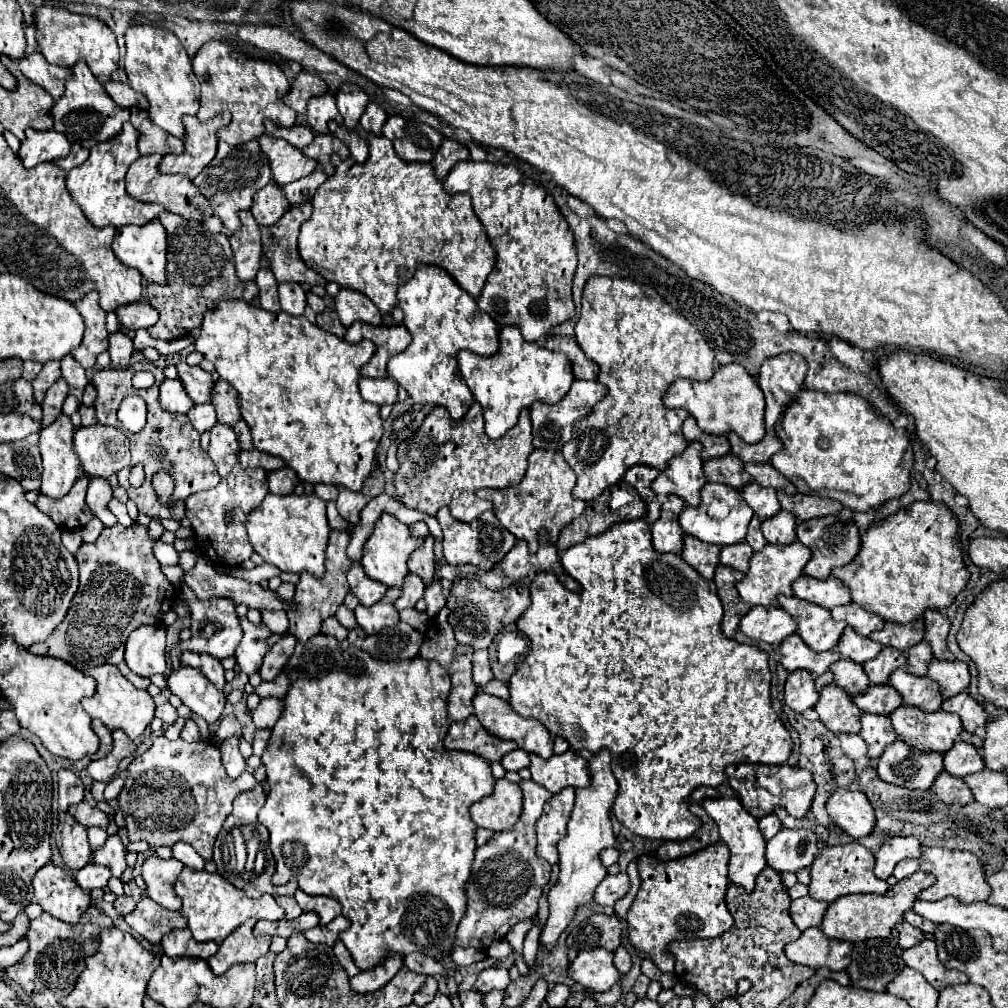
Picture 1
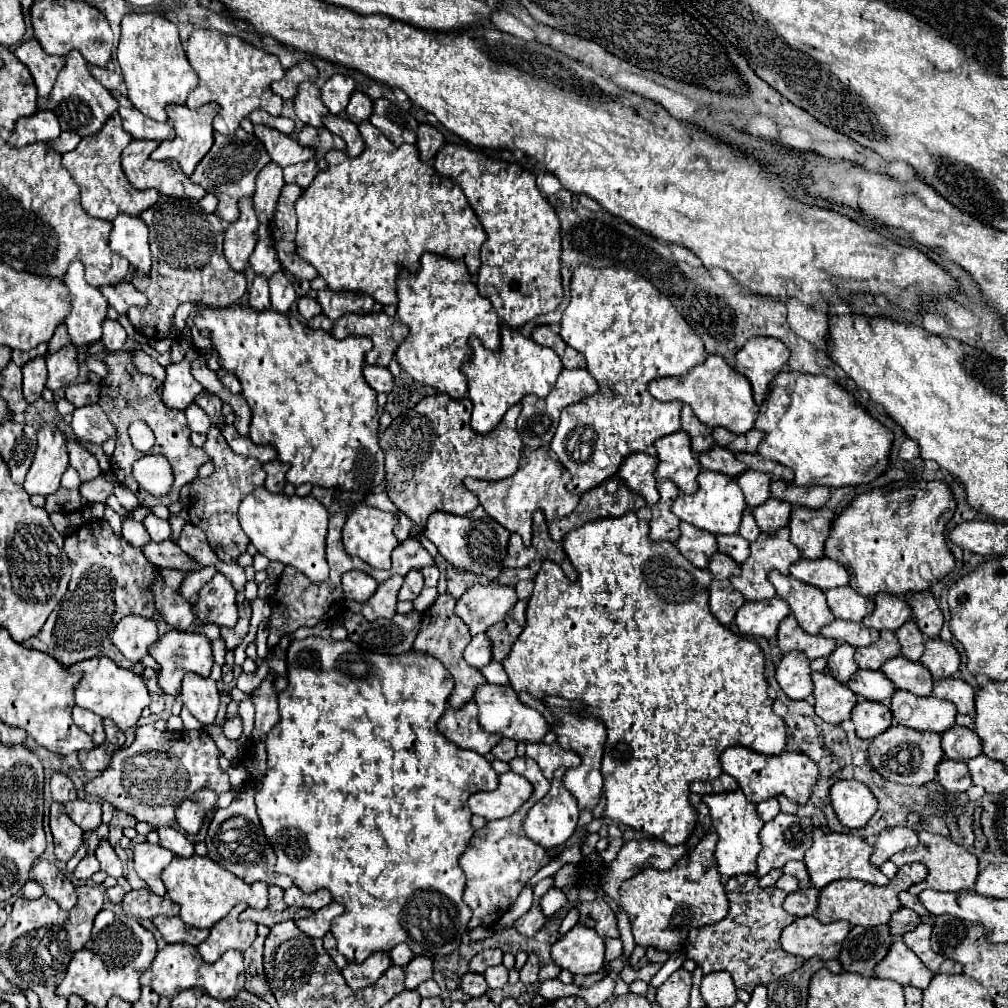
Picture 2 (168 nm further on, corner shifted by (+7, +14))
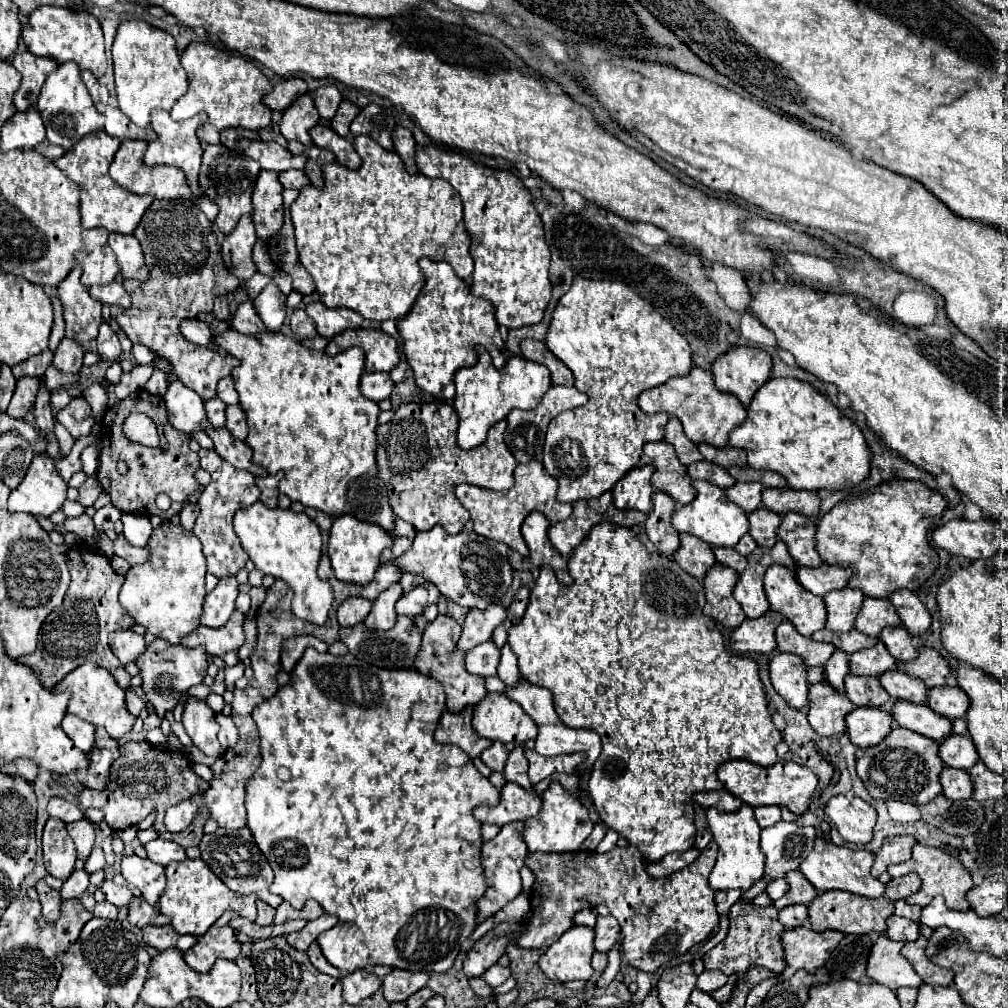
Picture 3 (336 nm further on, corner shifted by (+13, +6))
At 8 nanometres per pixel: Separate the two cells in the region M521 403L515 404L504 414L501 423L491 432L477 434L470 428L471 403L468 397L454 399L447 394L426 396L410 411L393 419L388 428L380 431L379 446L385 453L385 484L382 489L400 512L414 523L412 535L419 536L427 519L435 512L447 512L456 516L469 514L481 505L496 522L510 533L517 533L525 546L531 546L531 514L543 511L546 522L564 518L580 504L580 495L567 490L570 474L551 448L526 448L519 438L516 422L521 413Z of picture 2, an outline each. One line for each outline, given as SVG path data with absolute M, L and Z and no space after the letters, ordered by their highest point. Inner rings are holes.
M437 393L426 396L380 431L378 442L385 453L386 472L382 489L396 508L413 521L413 536L420 535L427 519L435 512L465 516L480 505L476 494L464 488L464 478L499 481L517 472L524 447L516 430L521 410L521 403L511 406L491 432L477 434L469 424L468 397L454 399Z
M522 448L520 465L515 474L499 481L463 479L464 488L476 494L478 502L496 522L510 533L517 533L525 546L531 546L531 514L543 511L546 522L564 518L580 504L580 495L567 490L570 474L551 448Z

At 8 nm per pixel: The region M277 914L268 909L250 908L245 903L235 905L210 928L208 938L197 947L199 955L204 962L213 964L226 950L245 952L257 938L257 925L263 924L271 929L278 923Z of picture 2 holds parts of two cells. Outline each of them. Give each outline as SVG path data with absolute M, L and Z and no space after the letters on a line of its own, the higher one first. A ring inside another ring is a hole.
M245 903L235 905L229 914L210 928L208 938L197 947L204 962L213 964L226 950L245 952L253 944L257 938L258 924L252 920L241 919L247 908Z
M248 907L243 911L241 919L244 921L252 920L257 924L263 924L271 929L275 923L278 923L279 916L277 914L268 909L257 910L256 908Z

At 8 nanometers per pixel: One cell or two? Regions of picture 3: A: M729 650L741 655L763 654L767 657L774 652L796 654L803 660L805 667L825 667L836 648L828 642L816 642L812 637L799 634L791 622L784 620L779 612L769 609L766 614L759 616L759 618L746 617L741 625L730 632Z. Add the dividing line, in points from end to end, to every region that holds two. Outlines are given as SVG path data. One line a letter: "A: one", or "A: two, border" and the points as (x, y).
A: two, border (783, 619), (774, 631), (776, 651)

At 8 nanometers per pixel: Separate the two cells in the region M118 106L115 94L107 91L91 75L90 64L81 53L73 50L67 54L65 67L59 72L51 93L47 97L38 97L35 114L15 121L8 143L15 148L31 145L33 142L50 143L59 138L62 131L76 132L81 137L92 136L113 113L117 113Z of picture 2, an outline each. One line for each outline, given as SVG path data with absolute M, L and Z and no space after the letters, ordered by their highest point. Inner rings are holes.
M78 51L67 54L65 67L59 72L51 93L47 97L38 97L38 109L51 110L59 120L61 131L76 132L81 137L92 136L102 128L105 121L119 106L113 92L107 91L95 77L91 75L90 64Z
M37 109L32 116L15 121L8 143L15 148L31 145L33 142L50 143L59 138L61 132L59 120L51 110Z

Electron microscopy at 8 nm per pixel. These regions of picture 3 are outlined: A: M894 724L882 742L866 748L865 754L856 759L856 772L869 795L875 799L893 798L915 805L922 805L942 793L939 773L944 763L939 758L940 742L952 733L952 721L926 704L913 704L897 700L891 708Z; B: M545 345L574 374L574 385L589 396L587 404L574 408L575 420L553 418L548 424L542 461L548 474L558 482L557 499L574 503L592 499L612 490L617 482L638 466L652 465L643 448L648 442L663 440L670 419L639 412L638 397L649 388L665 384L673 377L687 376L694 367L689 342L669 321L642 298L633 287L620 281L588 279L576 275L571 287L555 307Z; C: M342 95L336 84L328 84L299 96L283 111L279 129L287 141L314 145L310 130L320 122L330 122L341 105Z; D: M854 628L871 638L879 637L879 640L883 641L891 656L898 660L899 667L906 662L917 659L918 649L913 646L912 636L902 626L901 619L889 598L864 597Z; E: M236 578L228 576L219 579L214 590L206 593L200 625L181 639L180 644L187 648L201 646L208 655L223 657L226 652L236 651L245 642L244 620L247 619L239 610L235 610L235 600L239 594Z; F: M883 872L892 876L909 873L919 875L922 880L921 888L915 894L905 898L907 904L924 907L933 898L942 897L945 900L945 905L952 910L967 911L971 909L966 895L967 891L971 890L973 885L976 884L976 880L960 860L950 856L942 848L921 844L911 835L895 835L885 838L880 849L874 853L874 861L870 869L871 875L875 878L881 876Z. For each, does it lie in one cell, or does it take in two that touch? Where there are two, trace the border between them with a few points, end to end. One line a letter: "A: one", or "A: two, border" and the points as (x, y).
A: two, border (894, 724), (930, 737), (939, 743)
B: one
C: two, border (311, 93), (316, 112), (322, 120)
D: two, border (901, 625), (889, 625), (877, 636)
E: two, border (235, 610), (220, 627), (200, 625)
F: two, border (918, 841), (912, 847), (911, 855), (906, 861), (891, 863), (886, 868), (886, 871)

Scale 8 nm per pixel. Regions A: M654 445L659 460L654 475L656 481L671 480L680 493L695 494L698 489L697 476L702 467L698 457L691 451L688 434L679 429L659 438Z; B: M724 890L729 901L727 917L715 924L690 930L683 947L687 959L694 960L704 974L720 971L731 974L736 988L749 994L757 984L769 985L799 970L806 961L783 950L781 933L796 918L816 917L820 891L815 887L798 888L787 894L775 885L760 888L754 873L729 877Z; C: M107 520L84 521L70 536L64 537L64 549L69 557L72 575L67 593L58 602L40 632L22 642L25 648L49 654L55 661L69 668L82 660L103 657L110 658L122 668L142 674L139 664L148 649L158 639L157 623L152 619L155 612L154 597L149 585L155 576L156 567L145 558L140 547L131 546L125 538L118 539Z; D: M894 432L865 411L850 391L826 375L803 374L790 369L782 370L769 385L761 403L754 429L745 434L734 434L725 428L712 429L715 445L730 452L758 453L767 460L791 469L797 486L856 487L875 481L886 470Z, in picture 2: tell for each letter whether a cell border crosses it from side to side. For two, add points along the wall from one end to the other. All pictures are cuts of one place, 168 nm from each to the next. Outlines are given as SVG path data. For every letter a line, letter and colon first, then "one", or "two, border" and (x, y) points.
A: one
B: two, border (787, 894), (782, 906), (796, 917)
C: two, border (151, 618), (135, 614), (125, 615), (112, 629), (112, 643), (129, 660), (138, 662)
D: two, border (754, 429), (759, 429), (763, 432), (762, 438), (757, 445), (757, 452)

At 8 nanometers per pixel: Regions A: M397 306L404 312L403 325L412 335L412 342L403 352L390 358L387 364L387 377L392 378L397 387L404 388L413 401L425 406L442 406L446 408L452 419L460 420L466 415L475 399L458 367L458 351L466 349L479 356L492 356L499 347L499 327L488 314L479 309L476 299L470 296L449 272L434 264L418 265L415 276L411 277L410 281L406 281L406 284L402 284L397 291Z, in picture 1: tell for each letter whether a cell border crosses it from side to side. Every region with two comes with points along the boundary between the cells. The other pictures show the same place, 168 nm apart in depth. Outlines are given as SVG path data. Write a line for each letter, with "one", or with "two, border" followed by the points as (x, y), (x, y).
A: one

